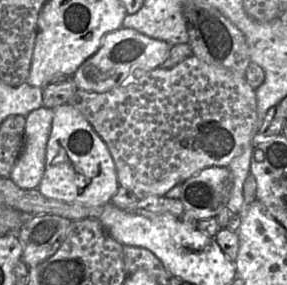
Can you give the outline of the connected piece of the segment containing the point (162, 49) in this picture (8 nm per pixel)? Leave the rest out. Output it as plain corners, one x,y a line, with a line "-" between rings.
121,27
106,34
99,49
78,67
71,78
79,90
107,92
126,84
132,78
137,78
139,73
146,73
159,67
167,58
171,46
135,29

